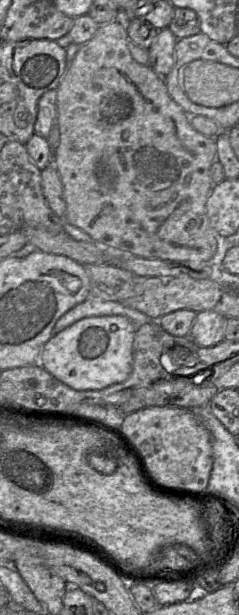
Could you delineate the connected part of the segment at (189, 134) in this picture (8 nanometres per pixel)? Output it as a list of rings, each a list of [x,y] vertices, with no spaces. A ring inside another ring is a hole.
[[[123,19],[100,25],[92,39],[80,46],[57,88],[60,140],[53,151],[52,163],[63,185],[66,202],[64,221],[86,232],[96,243],[104,243],[139,257],[172,262],[210,263],[216,254],[220,240],[219,235],[210,225],[206,211],[206,202],[214,186],[210,177],[210,168],[217,158],[216,140],[201,134],[192,127],[189,121],[190,116],[170,97],[165,80],[158,76],[149,65],[142,65],[134,60],[129,51],[128,42],[126,22]]]

